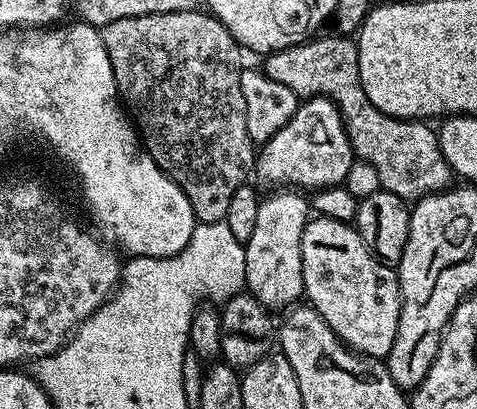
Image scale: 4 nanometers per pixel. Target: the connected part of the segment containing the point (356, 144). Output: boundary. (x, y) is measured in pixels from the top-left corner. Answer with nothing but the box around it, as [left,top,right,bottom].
[263,34,454,201]

